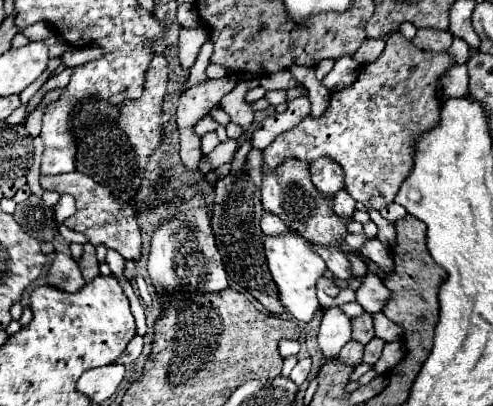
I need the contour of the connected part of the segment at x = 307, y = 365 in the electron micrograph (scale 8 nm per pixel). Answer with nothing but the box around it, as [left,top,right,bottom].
[289,358,311,386]

